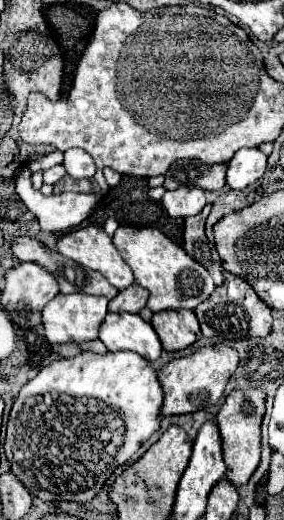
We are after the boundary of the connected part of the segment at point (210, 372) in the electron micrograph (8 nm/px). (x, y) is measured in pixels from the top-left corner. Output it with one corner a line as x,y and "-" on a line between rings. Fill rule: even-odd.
210,345
202,347
192,355
172,359
168,365
164,365
158,371
158,379
164,387
164,405
162,415
182,415
182,413
194,413
200,409
208,409
218,403
218,399
224,393
224,387
232,373
238,367
238,351
226,345

